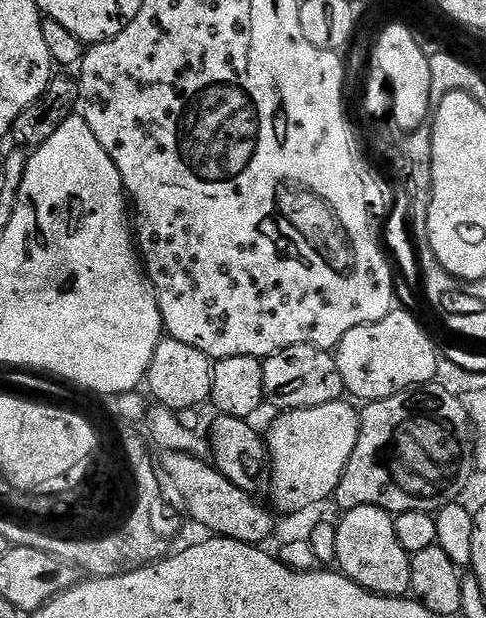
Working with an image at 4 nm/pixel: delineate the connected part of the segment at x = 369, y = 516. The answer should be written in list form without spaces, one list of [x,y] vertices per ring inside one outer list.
[[[358,507],[342,512],[341,518],[343,520],[338,520],[335,529],[335,563],[338,570],[366,591],[378,595],[406,596],[411,590],[411,556],[401,549],[401,541],[397,541],[391,512],[383,511],[380,507]]]

